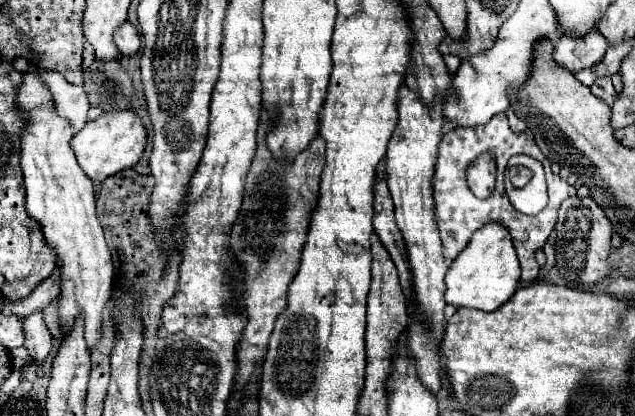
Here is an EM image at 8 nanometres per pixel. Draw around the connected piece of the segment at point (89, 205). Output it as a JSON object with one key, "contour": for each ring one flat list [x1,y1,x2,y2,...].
{"contour":[[24,71,16,103,24,111,22,119,26,121,20,141,20,167,26,187,26,213,40,225,46,245,56,251,60,267,60,327,66,335,82,317,84,337,88,343,88,351,92,353,98,339,102,337,102,313,110,299,114,279,112,255,96,213,94,183,76,163,76,157,70,149,70,139,74,137,70,121,56,113,54,97,36,71]]}

